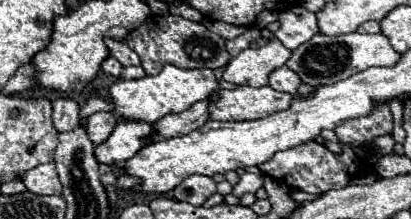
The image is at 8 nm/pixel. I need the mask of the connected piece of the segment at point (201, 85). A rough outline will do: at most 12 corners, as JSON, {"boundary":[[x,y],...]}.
{"boundary":[[167,64],[157,76],[117,80],[119,118],[153,124],[207,100],[213,70]]}

